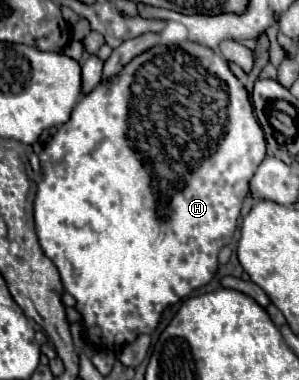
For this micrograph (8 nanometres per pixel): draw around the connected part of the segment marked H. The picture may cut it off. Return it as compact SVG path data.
M160 43L134 57L128 65L124 65L124 69L118 75L98 83L90 93L82 95L70 119L62 127L58 127L48 147L40 153L42 179L38 183L38 193L34 201L34 221L42 251L58 267L64 289L76 297L76 309L82 313L82 323L86 331L84 335L88 345L92 345L94 349L110 349L112 345L130 343L142 333L152 333L166 307L182 301L216 275L218 251L232 241L242 201L246 199L248 193L248 181L258 169L258 165L264 161L264 157L266 157L264 133L254 117L254 109L246 87L230 71L228 63L208 47L204 47L202 61L202 57L198 59L188 51L182 53L180 45Z

